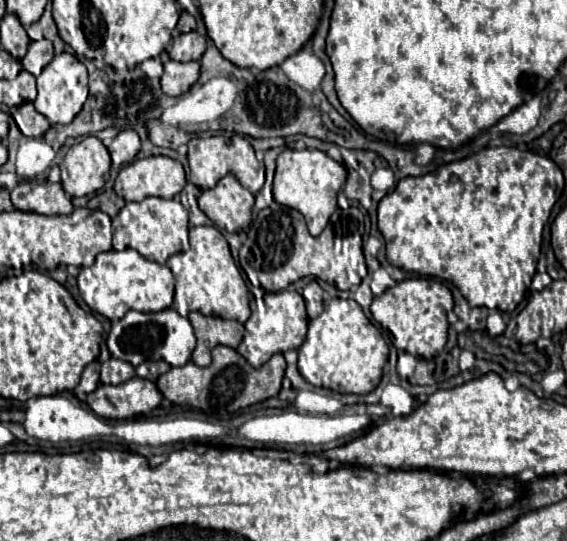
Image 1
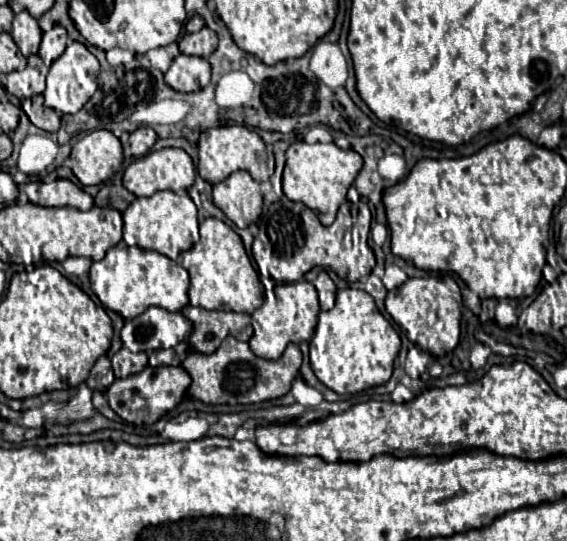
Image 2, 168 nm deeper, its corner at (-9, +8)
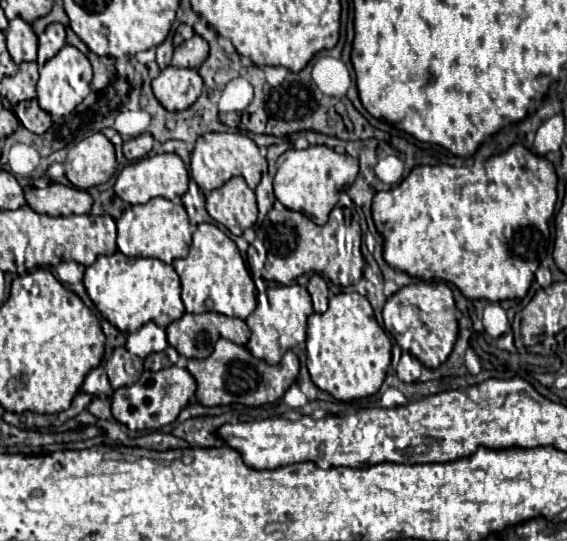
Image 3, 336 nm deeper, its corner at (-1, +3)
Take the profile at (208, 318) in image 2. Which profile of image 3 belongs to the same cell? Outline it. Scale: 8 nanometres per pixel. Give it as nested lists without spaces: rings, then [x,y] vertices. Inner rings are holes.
[[[185,313],[181,319],[173,321],[167,327],[169,345],[175,347],[179,351],[179,355],[183,355],[187,359],[205,359],[205,357],[209,357],[219,337],[229,339],[237,345],[245,345],[249,341],[249,335],[251,335],[251,331],[249,331],[249,327],[243,319],[227,317],[227,315],[221,315],[221,313],[199,313],[199,315]]]

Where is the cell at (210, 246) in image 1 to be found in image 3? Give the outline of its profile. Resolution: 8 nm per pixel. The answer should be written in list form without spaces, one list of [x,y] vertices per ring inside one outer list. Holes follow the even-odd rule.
[[[211,223],[197,225],[189,255],[185,259],[175,259],[173,269],[181,279],[181,287],[183,287],[181,299],[185,303],[187,313],[215,311],[227,317],[247,319],[257,307],[259,292],[254,279],[259,278],[251,275],[237,245],[217,225],[211,225]]]

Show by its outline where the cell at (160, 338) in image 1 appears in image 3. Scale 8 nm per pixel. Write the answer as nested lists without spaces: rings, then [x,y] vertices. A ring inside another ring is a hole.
[[[149,321],[145,323],[141,329],[133,331],[127,335],[127,343],[125,349],[129,353],[135,353],[137,357],[147,357],[149,353],[157,353],[163,351],[167,347],[167,335],[165,329],[159,327],[157,323]]]

